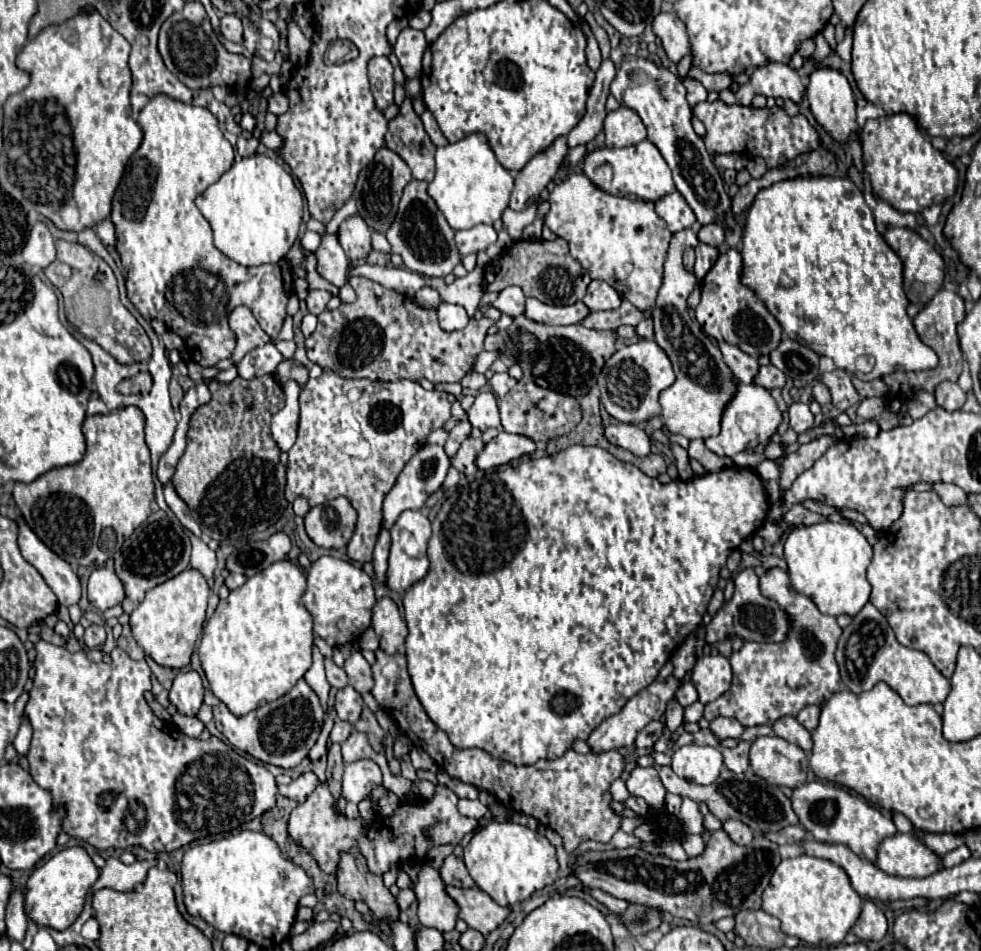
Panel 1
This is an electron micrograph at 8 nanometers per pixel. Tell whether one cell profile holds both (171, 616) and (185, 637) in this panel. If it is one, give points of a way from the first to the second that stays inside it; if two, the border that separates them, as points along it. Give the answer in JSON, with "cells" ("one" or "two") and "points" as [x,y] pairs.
{"cells":"one","points":[[176,627]]}

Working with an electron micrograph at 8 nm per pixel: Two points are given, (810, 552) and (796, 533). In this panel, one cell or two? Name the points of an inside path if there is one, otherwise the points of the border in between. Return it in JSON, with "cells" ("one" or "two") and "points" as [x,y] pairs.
{"cells":"one","points":[[804,541]]}

